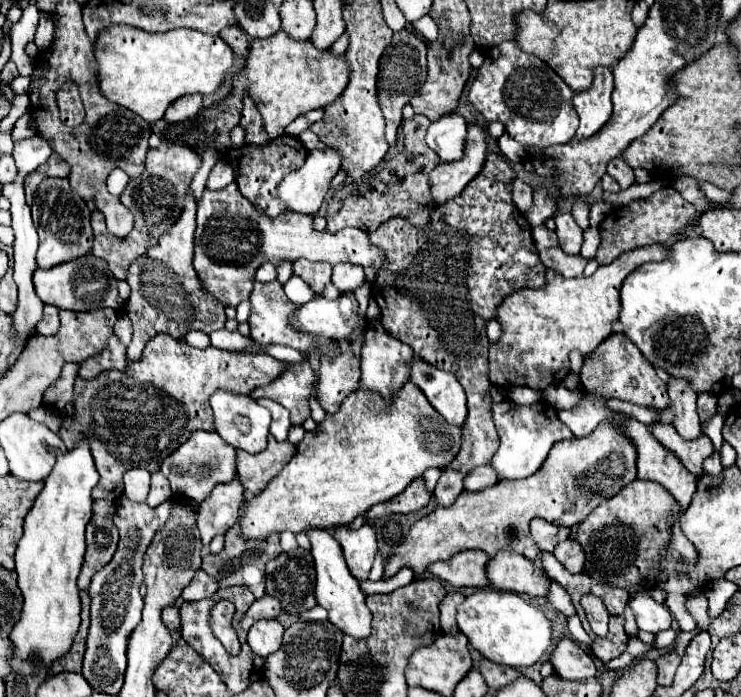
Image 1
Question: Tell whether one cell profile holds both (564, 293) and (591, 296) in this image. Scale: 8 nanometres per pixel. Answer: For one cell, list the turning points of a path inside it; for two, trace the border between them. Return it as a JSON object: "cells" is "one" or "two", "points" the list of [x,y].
{"cells":"one","points":[[582,303]]}

